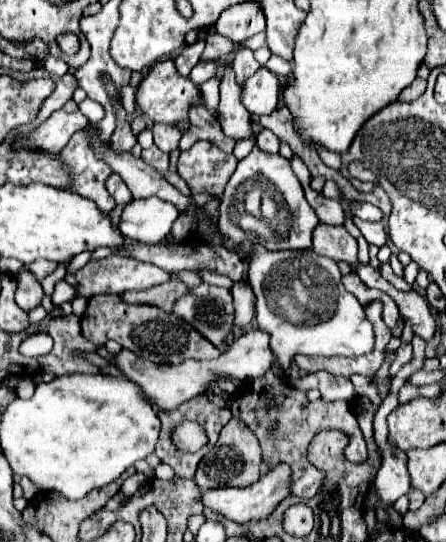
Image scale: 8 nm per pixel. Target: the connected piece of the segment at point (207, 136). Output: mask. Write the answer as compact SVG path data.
M199 104L189 112L190 127L187 135L181 137L181 149L189 149L195 141L211 141L225 153L231 153L235 147L235 141L225 137L221 131L221 125L217 123L217 117L209 113L204 105Z

